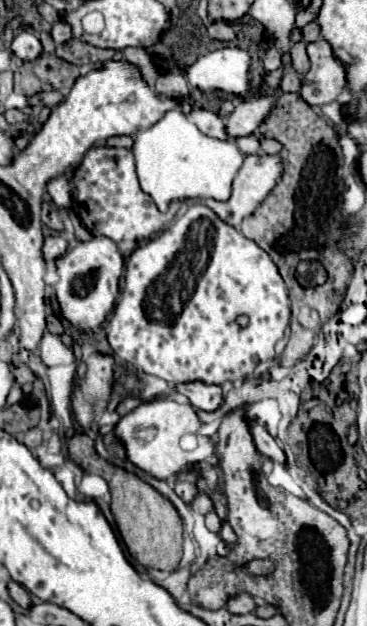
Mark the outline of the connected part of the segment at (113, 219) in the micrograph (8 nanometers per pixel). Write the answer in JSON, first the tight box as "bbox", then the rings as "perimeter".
{"bbox":[73,148,179,242],"perimeter":[[[91,148],[75,168],[73,188],[73,210],[81,218],[83,226],[91,234],[107,236],[113,242],[145,240],[159,232],[179,210],[177,202],[173,202],[165,214],[157,210],[153,200],[149,200],[149,194],[145,194],[139,186],[135,160],[127,148]]]}

